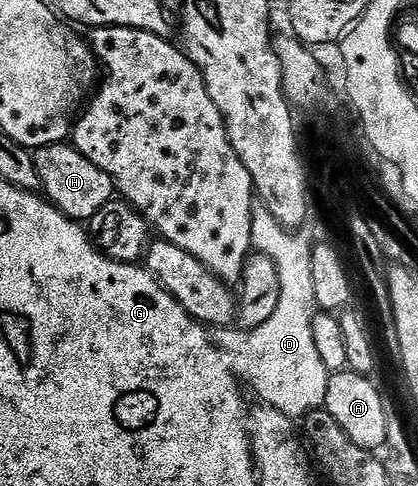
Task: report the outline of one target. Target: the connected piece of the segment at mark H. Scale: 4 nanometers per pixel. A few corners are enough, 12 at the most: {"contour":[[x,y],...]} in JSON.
{"contour":[[70,142],[34,152],[42,194],[90,221],[115,183]]}

